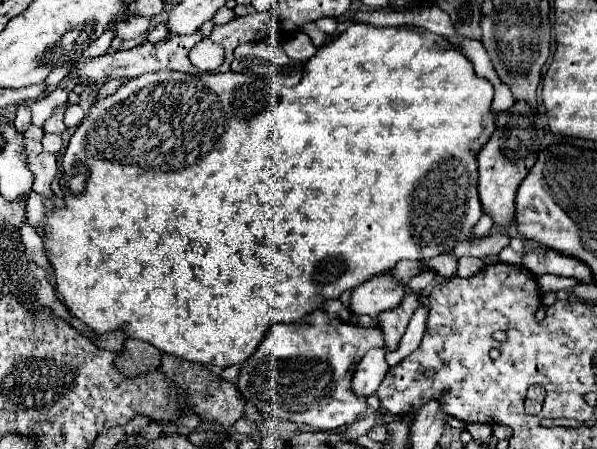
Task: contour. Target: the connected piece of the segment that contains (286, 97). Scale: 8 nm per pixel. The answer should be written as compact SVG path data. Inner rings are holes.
M351 24L347 26L335 40L331 40L329 44L321 46L315 56L311 56L305 66L303 66L303 78L297 86L293 88L281 88L281 86L267 86L265 80L257 78L257 76L249 76L249 74L237 74L237 72L225 72L225 74L181 74L181 72L173 72L173 70L159 70L159 72L151 72L151 74L143 74L135 80L129 80L127 84L123 84L115 94L97 100L91 106L91 112L83 118L83 122L75 128L75 134L69 140L67 152L63 154L63 178L61 178L61 192L63 192L63 208L53 208L48 212L44 207L44 199L35 192L31 192L26 207L26 222L33 228L43 228L43 248L45 254L53 266L55 272L55 290L57 296L63 300L63 304L69 308L69 312L79 318L87 328L91 328L95 334L107 334L113 330L123 330L129 338L137 338L143 342L153 344L159 352L163 354L171 354L177 356L179 360L187 360L187 362L199 362L205 366L213 366L213 368L229 368L229 366L239 366L243 364L259 346L261 338L267 334L267 330L277 323L291 323L293 320L303 318L309 312L315 312L319 308L323 308L323 304L327 300L337 300L345 290L353 290L359 284L363 284L365 280L377 276L377 274L385 274L391 272L391 268L399 262L399 260L429 260L433 256L439 256L451 248L455 248L459 242L465 242L471 238L471 230L473 226L479 222L483 208L479 204L479 196L477 196L477 152L481 150L481 146L491 138L491 134L495 132L495 118L497 114L491 112L491 100L493 100L493 86L489 80L479 78L473 70L473 64L461 56L459 50L455 50L453 46L449 48L439 48L437 46L439 38L429 34L423 28L413 28L413 26L395 26L395 28L375 28L375 26L367 26L367 24Z

